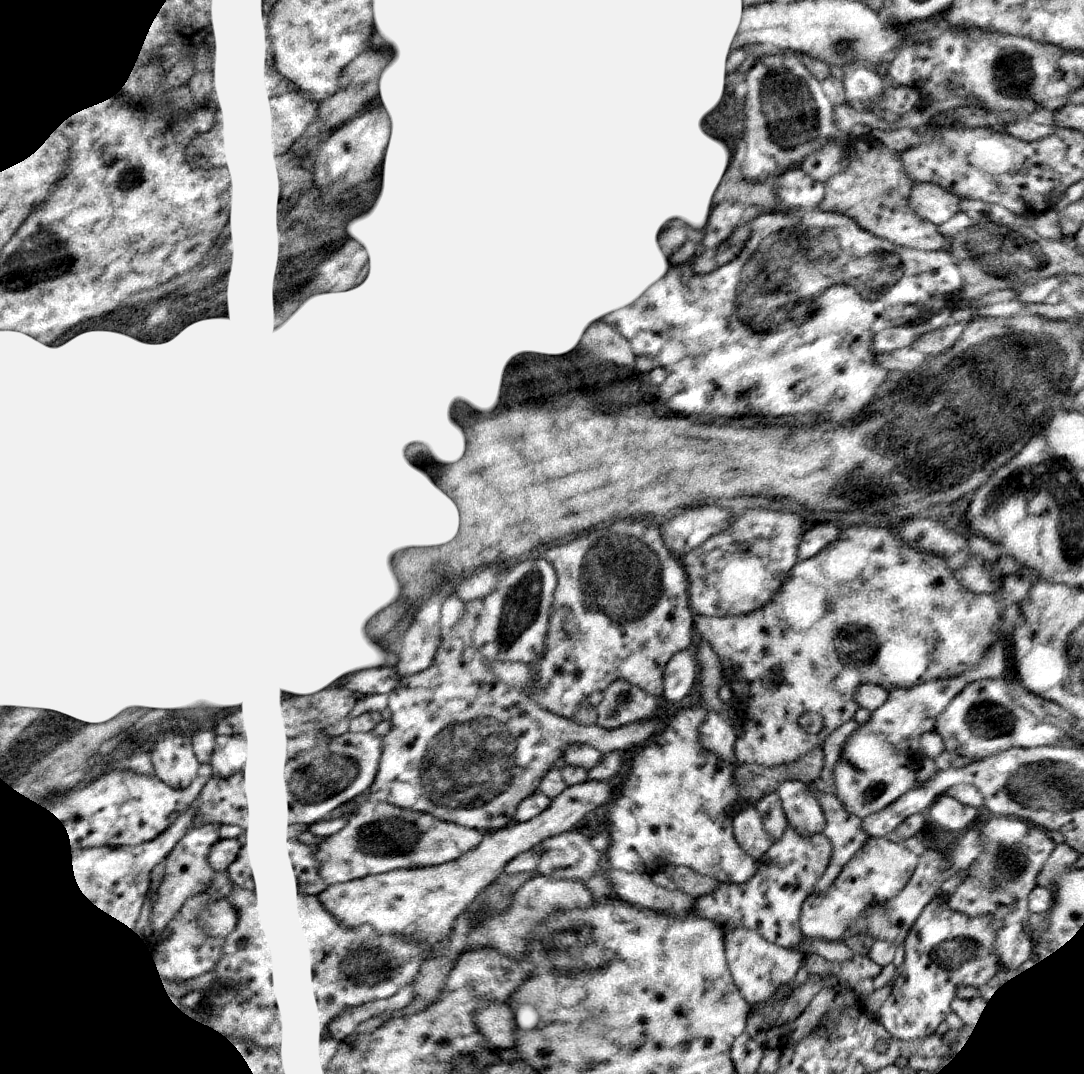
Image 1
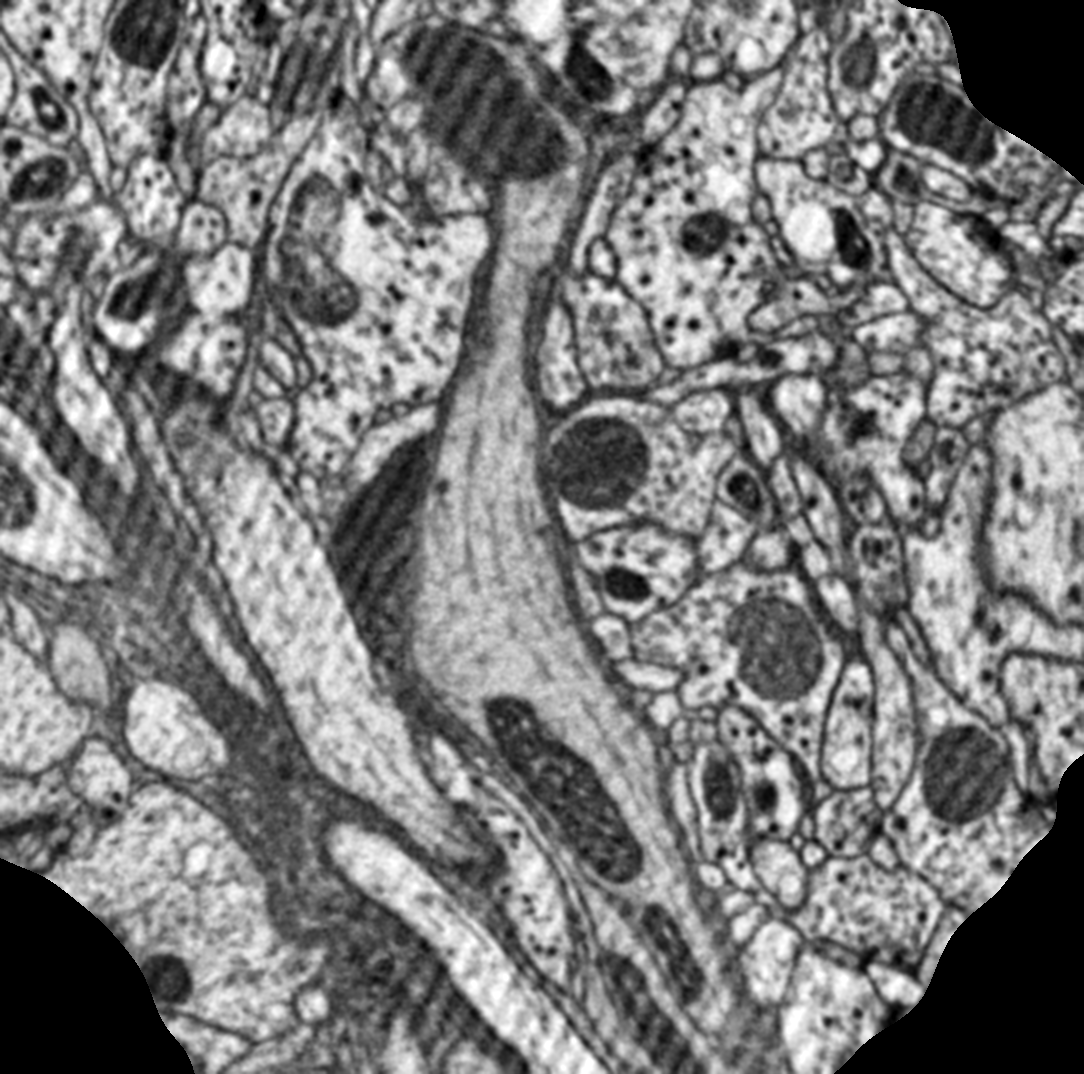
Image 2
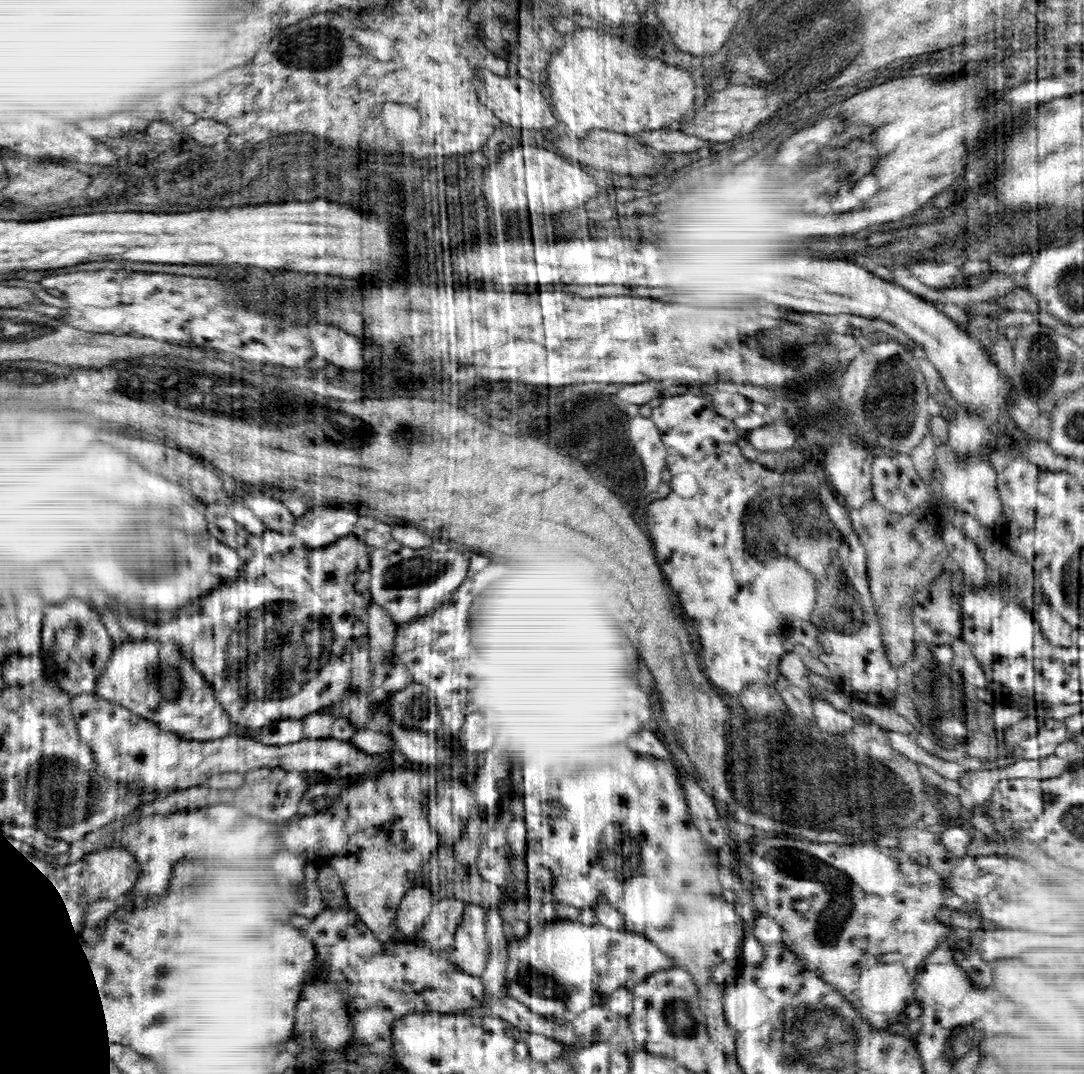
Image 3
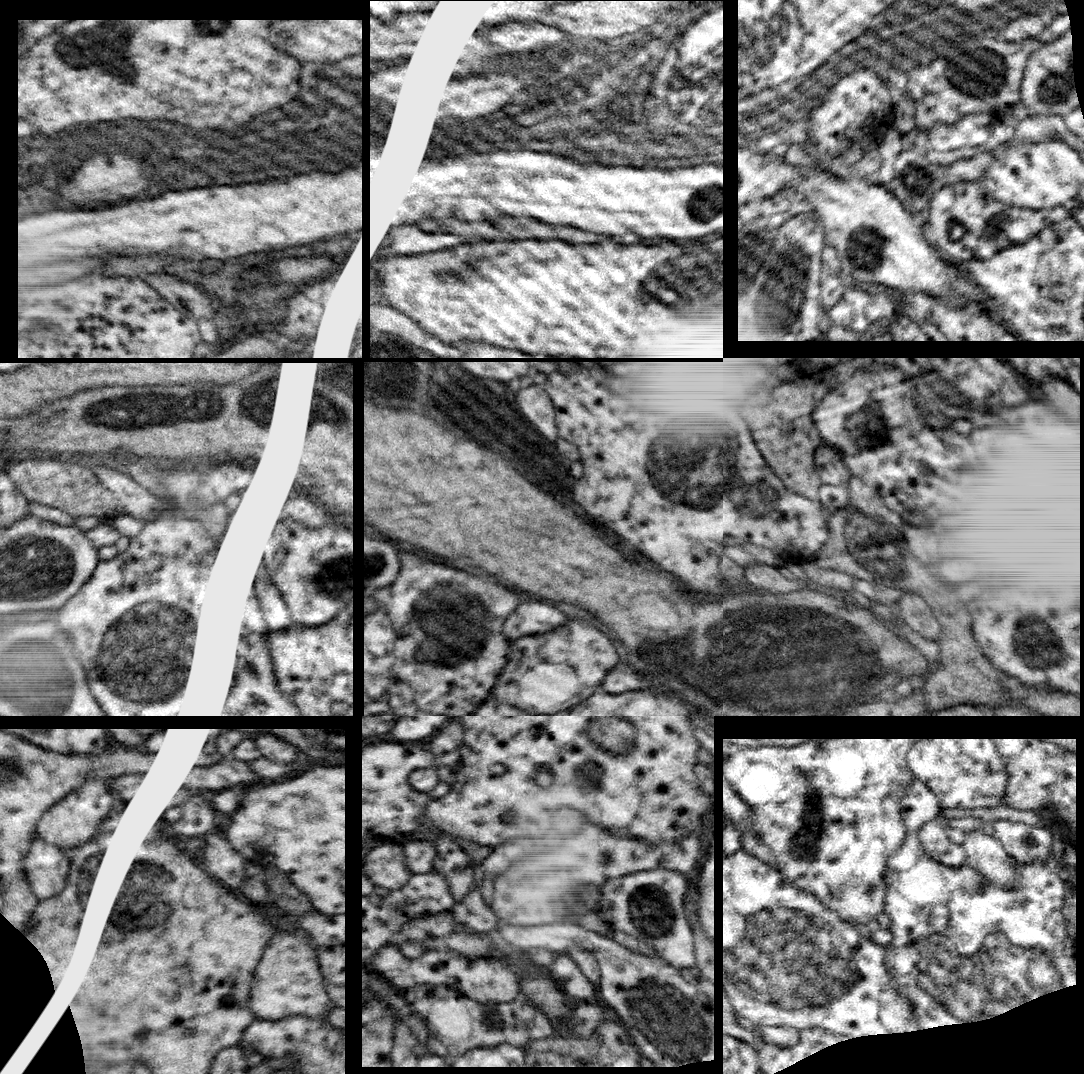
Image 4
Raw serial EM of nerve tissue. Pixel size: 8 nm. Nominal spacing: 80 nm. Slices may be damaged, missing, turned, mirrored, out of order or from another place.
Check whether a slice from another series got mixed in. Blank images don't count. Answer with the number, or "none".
none

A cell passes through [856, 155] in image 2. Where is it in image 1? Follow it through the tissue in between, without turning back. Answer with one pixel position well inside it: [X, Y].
[951, 813]

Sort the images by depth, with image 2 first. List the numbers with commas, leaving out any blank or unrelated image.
2, 3, 1, 4

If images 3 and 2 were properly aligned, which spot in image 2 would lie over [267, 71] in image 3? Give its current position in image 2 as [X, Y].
[209, 1000]

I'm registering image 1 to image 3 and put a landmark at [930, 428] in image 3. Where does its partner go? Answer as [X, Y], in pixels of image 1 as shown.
[825, 92]

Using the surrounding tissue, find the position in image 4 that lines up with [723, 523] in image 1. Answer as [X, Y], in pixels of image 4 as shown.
[566, 629]

